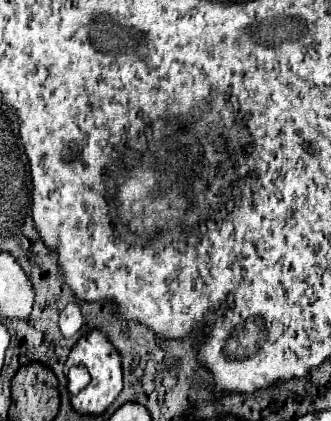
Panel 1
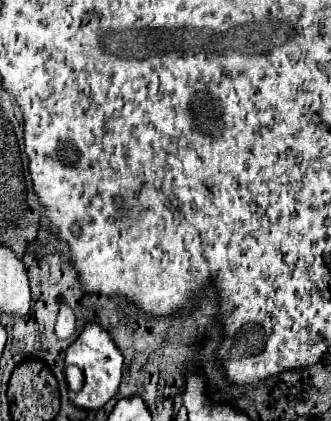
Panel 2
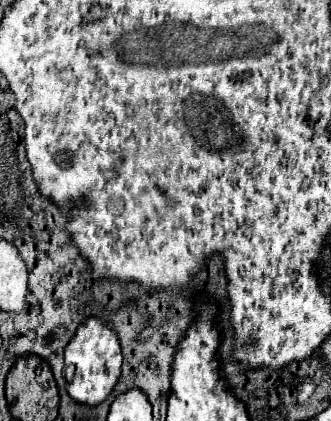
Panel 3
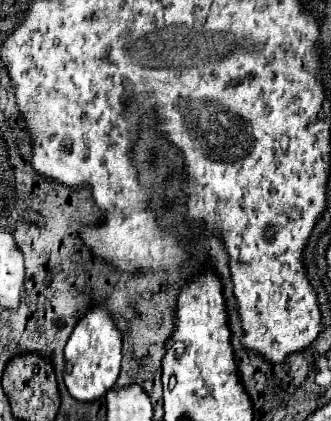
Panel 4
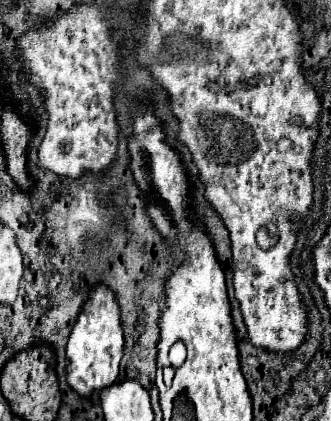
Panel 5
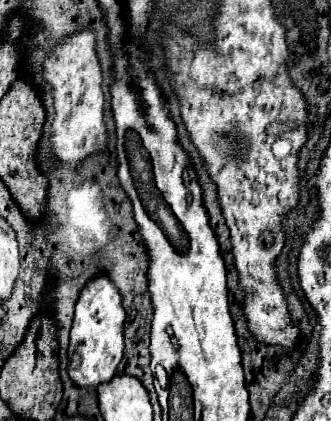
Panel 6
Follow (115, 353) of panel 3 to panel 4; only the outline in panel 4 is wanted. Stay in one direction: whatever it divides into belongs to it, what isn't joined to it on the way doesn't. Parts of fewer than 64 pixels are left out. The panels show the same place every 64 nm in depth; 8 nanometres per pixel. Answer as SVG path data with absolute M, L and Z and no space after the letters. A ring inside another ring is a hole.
M94 308L90 310L74 328L70 340L64 348L64 358L70 364L70 374L64 376L66 388L72 398L82 402L100 400L106 396L108 390L118 380L120 374L120 360L122 360L122 334L116 328L114 320L106 312L106 308Z

